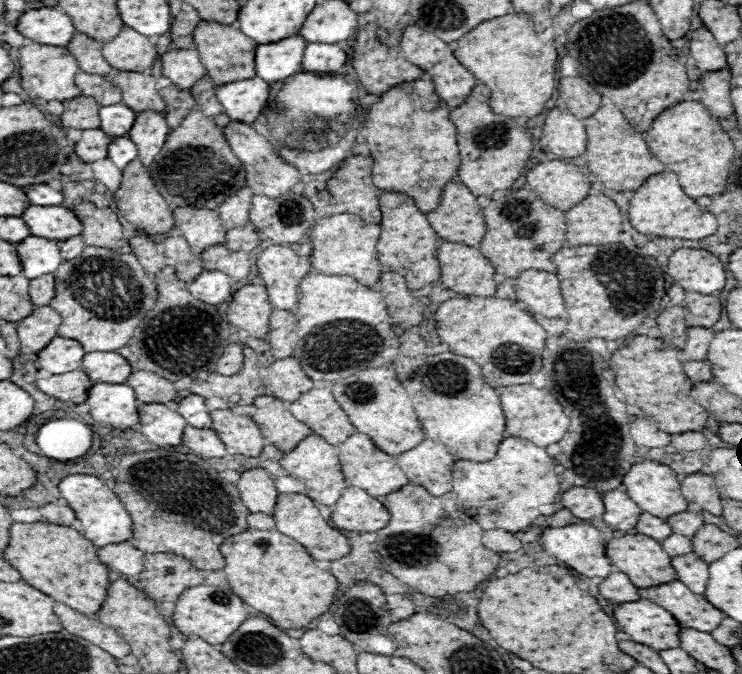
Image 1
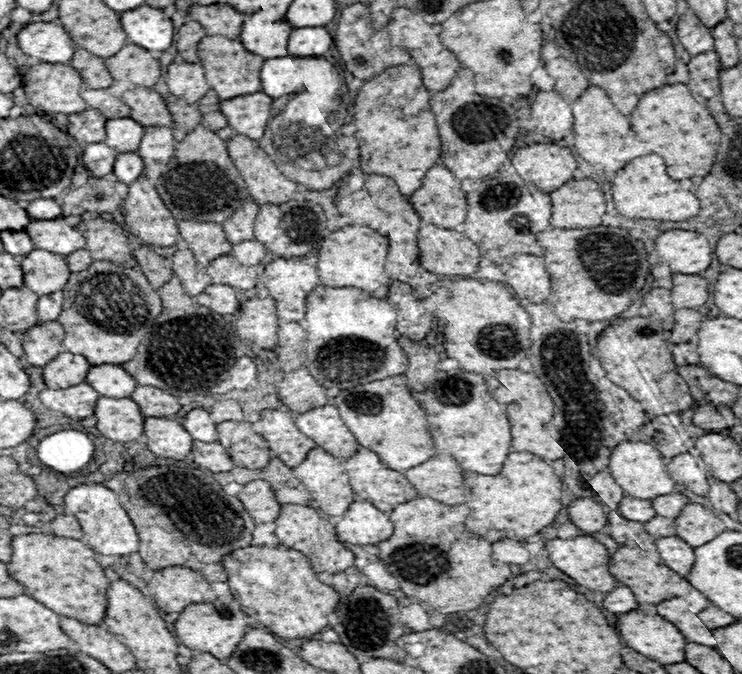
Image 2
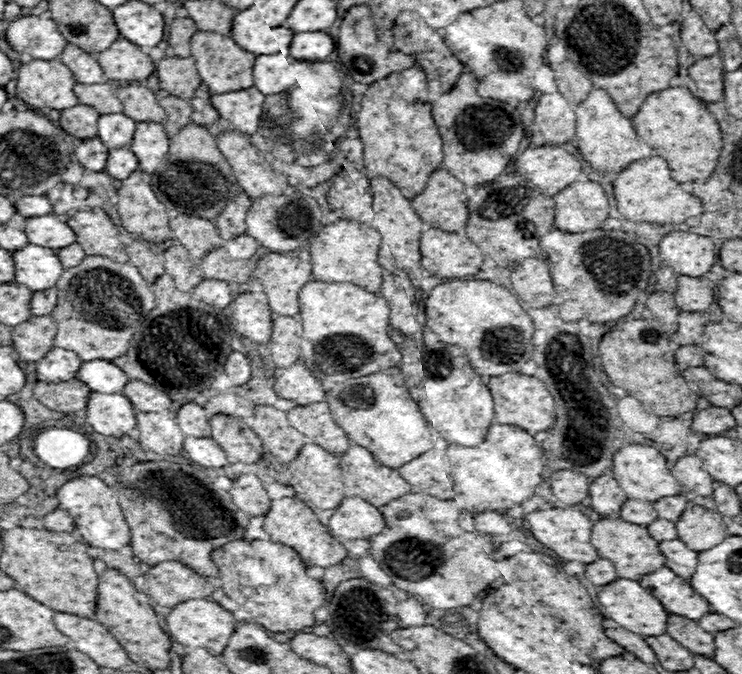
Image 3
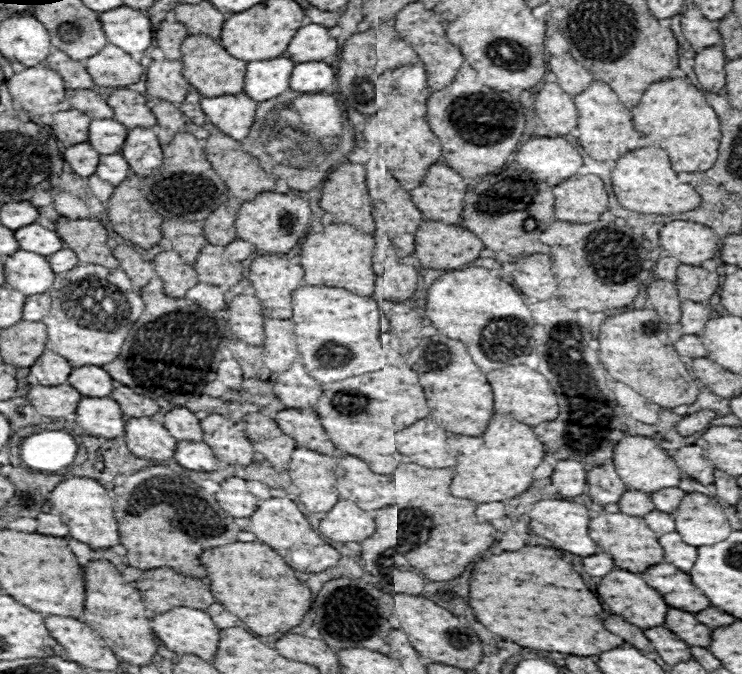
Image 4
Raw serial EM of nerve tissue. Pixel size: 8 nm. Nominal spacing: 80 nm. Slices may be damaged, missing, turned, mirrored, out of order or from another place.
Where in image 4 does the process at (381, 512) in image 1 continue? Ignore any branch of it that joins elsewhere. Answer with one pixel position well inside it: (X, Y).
(346, 523)

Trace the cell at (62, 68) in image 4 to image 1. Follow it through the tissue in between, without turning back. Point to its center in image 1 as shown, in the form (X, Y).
(88, 52)

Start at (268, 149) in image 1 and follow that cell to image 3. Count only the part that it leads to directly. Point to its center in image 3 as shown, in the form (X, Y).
(256, 176)

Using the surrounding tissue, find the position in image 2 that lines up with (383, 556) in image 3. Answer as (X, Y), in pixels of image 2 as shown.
(389, 561)

